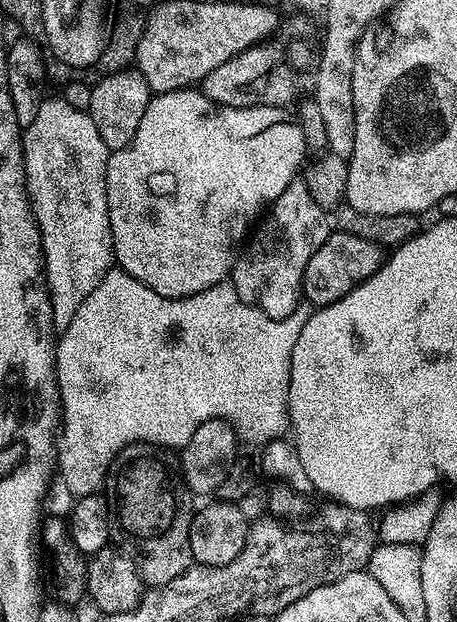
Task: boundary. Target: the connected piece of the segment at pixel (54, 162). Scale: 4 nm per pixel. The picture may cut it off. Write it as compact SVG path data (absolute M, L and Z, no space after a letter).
M60 97L50 98L43 98L32 125L22 131L22 164L26 174L26 195L42 238L42 260L46 262L46 287L50 290L54 325L65 329L72 325L80 305L88 301L88 293L104 281L116 263L106 196L106 170L111 150L104 145L89 111L72 109L72 105Z

